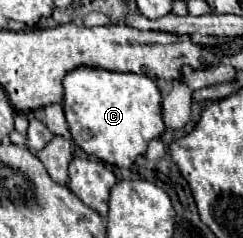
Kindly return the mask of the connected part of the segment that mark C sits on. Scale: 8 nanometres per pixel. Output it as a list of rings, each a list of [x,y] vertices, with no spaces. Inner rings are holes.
[[[79,66],[67,72],[67,76],[63,78],[63,90],[65,90],[63,110],[75,144],[89,156],[95,156],[107,164],[129,168],[137,156],[145,154],[147,142],[159,138],[165,130],[165,124],[161,120],[161,94],[155,82],[145,74],[129,74],[129,72],[115,72],[115,70],[93,68],[93,66]]]

